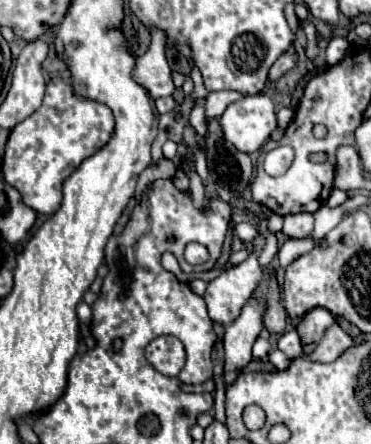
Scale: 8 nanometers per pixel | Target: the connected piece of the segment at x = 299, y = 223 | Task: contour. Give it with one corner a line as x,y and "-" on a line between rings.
289,214
283,218
283,234
287,238
311,238
313,236
313,214

